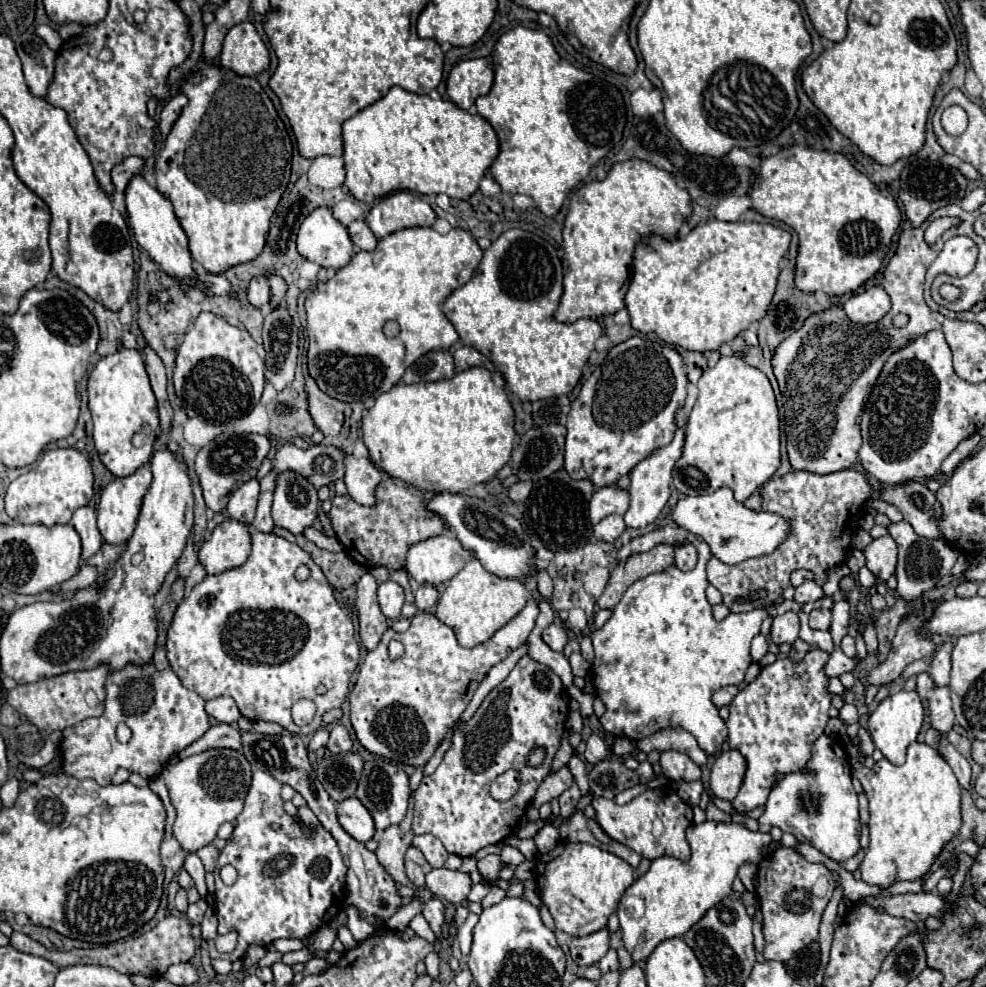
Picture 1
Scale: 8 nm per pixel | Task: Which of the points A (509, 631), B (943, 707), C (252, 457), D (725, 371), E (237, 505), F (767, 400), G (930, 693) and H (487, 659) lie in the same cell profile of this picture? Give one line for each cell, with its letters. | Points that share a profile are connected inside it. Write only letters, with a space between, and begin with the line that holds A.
A H
B G
C
D F
E

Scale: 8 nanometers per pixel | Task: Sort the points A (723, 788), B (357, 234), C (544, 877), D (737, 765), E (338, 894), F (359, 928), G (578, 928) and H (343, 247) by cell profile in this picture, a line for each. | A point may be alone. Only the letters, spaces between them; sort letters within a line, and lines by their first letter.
A D
B
C G
E
F
H

